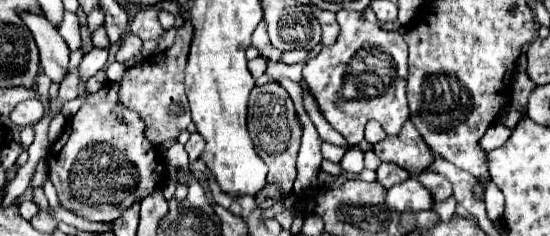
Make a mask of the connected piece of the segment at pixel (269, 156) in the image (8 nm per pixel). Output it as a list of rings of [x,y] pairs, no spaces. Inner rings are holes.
[[[265,83],[251,91],[247,127],[249,127],[249,135],[253,139],[257,155],[269,167],[267,185],[277,185],[281,195],[289,195],[297,177],[297,153],[299,153],[299,145],[301,145],[301,123],[297,119],[297,113],[295,113],[289,93],[279,83]]]

